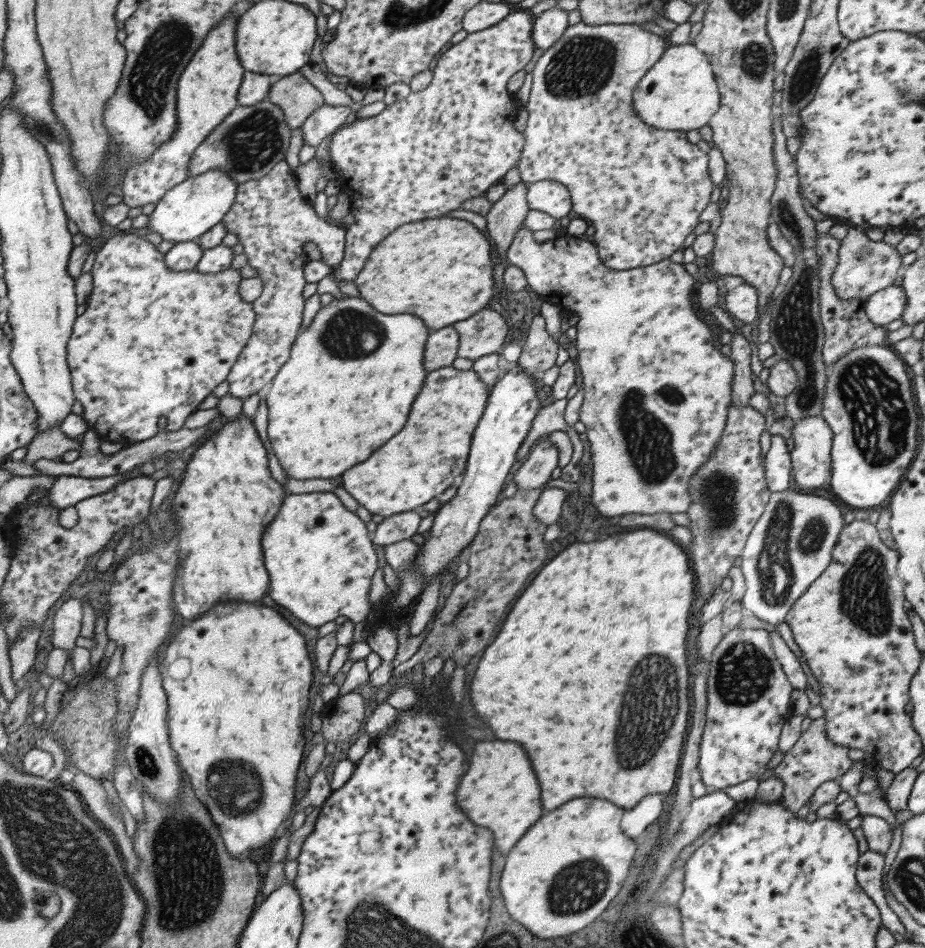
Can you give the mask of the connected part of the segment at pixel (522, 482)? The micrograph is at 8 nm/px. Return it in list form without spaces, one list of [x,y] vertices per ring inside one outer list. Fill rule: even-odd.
[[[549,440],[534,445],[528,458],[514,473],[513,481],[518,488],[537,488],[545,486],[551,480],[552,470],[558,468],[558,448]]]

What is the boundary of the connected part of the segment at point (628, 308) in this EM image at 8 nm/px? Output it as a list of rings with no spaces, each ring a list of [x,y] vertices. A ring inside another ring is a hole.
[[[521,224],[506,256],[510,265],[516,265],[524,272],[528,286],[540,295],[544,302],[556,304],[561,310],[578,318],[578,337],[574,344],[578,349],[578,368],[582,374],[584,390],[579,420],[586,425],[586,434],[588,442],[590,442],[590,454],[592,454],[591,461],[593,463],[592,502],[594,506],[604,516],[686,512],[691,503],[690,495],[687,494],[689,478],[711,457],[712,449],[715,448],[724,434],[728,409],[732,405],[731,382],[734,373],[734,363],[716,349],[710,328],[694,312],[694,306],[692,306],[694,277],[686,271],[683,263],[674,263],[670,259],[635,269],[614,270],[603,265],[597,246],[593,241],[581,240],[579,237],[566,234],[538,243],[532,237],[533,233],[533,230],[530,230],[525,224]]]

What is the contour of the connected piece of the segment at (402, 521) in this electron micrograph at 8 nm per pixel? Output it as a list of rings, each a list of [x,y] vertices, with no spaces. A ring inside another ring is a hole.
[[[406,511],[385,517],[381,523],[377,524],[376,532],[371,539],[375,545],[386,546],[411,538],[416,534],[421,519],[416,511]]]

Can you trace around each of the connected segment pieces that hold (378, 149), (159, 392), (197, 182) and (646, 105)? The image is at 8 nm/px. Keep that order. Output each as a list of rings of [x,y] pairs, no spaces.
[[[514,7],[512,12],[504,18],[504,20],[501,20],[500,22],[497,22],[494,26],[490,26],[488,28],[485,28],[484,30],[479,30],[476,32],[468,33],[467,36],[460,42],[456,43],[455,45],[452,45],[446,52],[444,52],[440,57],[438,57],[438,62],[436,60],[436,68],[433,71],[433,79],[431,80],[431,83],[428,85],[428,88],[425,88],[425,90],[422,90],[421,92],[410,92],[410,95],[404,100],[400,102],[394,102],[386,107],[384,111],[376,116],[368,117],[368,118],[356,118],[347,125],[342,125],[341,127],[338,127],[335,130],[334,135],[332,136],[332,140],[330,140],[330,144],[328,145],[328,150],[330,151],[330,163],[332,164],[332,168],[334,168],[334,172],[336,174],[336,182],[332,184],[333,188],[342,188],[342,190],[346,191],[349,196],[352,198],[353,205],[352,205],[352,216],[356,218],[356,223],[348,226],[343,226],[345,229],[345,251],[343,260],[340,262],[340,266],[338,269],[335,269],[336,266],[334,266],[333,271],[331,272],[332,276],[335,277],[336,282],[338,283],[338,280],[342,278],[342,280],[348,281],[348,282],[355,282],[356,277],[358,276],[358,273],[363,269],[363,264],[367,261],[367,258],[370,256],[370,253],[372,252],[372,249],[375,248],[376,245],[379,244],[380,241],[383,241],[384,238],[386,238],[395,228],[398,228],[402,225],[407,225],[411,222],[421,221],[424,219],[431,219],[431,218],[438,218],[445,215],[447,212],[450,212],[451,210],[456,210],[457,208],[461,208],[464,201],[470,201],[475,200],[478,196],[482,196],[483,194],[486,195],[486,190],[492,186],[494,182],[497,180],[500,180],[501,178],[505,177],[505,174],[513,168],[513,166],[517,166],[519,164],[519,159],[521,158],[521,154],[523,151],[523,146],[525,143],[525,136],[523,132],[520,132],[519,130],[516,130],[514,128],[514,121],[515,117],[517,116],[518,106],[515,101],[515,96],[511,94],[507,88],[507,82],[510,80],[510,77],[513,74],[516,74],[519,70],[522,70],[528,62],[530,62],[530,59],[532,58],[532,54],[534,54],[534,48],[535,44],[533,43],[532,38],[532,31],[533,31],[533,20],[534,16],[530,13],[530,9],[523,10],[519,7]]]
[[[128,233],[115,235],[106,241],[100,250],[96,252],[96,258],[91,270],[93,276],[92,294],[86,303],[86,312],[76,317],[70,340],[67,343],[68,367],[70,368],[71,383],[76,400],[81,402],[83,413],[81,414],[88,427],[100,436],[101,441],[113,443],[134,444],[150,440],[160,432],[172,433],[183,429],[183,424],[190,414],[196,412],[200,403],[206,398],[218,384],[224,382],[230,374],[232,366],[235,366],[241,352],[244,350],[248,339],[253,334],[253,326],[256,313],[252,304],[240,299],[239,284],[243,279],[240,270],[231,269],[217,272],[216,274],[202,274],[198,270],[174,272],[164,262],[164,253],[160,253],[156,247],[146,241],[141,233]]]
[[[214,169],[190,176],[173,186],[155,204],[154,211],[149,215],[148,230],[158,232],[163,240],[174,240],[176,243],[198,239],[226,216],[234,204],[237,186],[237,182],[223,170]]]
[[[692,42],[669,44],[660,60],[639,80],[634,93],[633,106],[637,117],[652,128],[660,130],[698,130],[709,124],[710,117],[721,106],[721,95],[708,56],[700,52]]]

